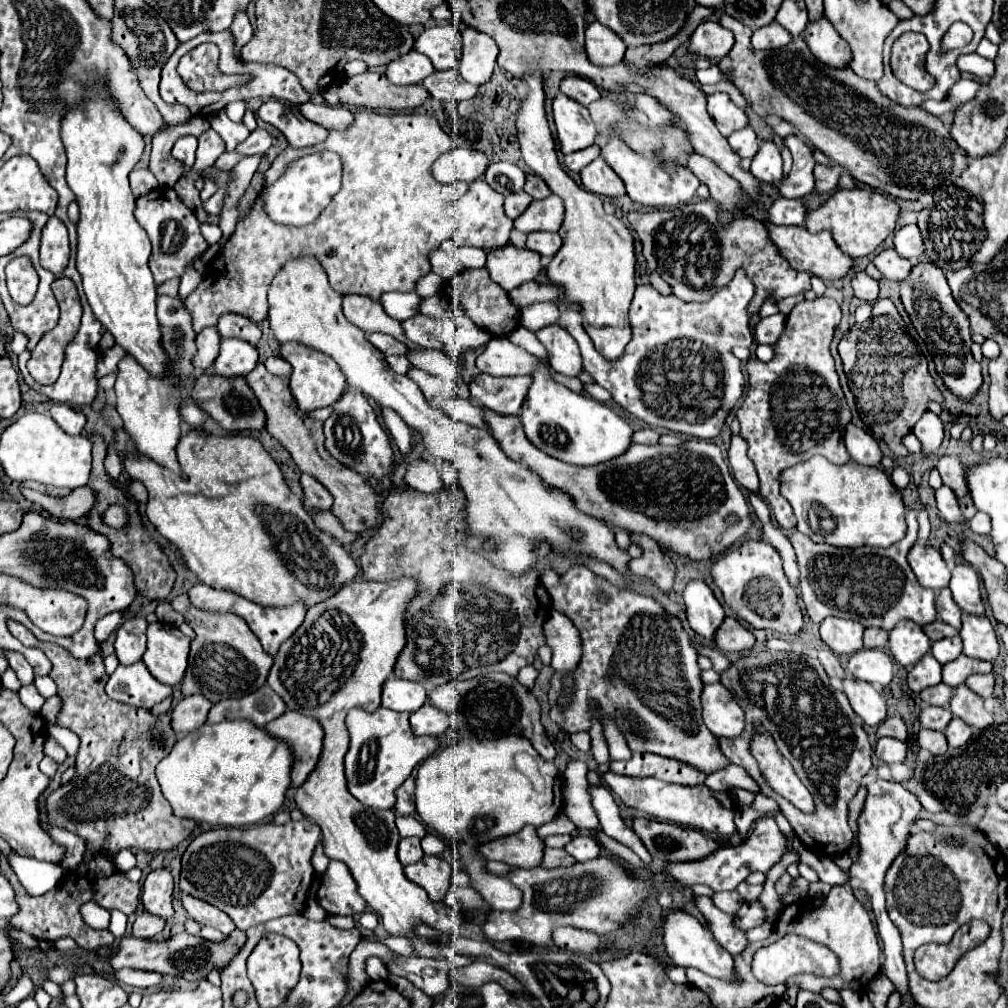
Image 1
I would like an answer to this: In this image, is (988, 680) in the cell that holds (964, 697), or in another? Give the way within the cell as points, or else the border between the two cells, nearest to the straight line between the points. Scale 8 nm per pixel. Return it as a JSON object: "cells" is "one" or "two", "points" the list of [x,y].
{"cells":"two","points":[[964,684],[967,685],[967,687],[969,687],[971,691],[974,691],[975,693],[977,693],[977,695],[980,695],[983,699]]}

